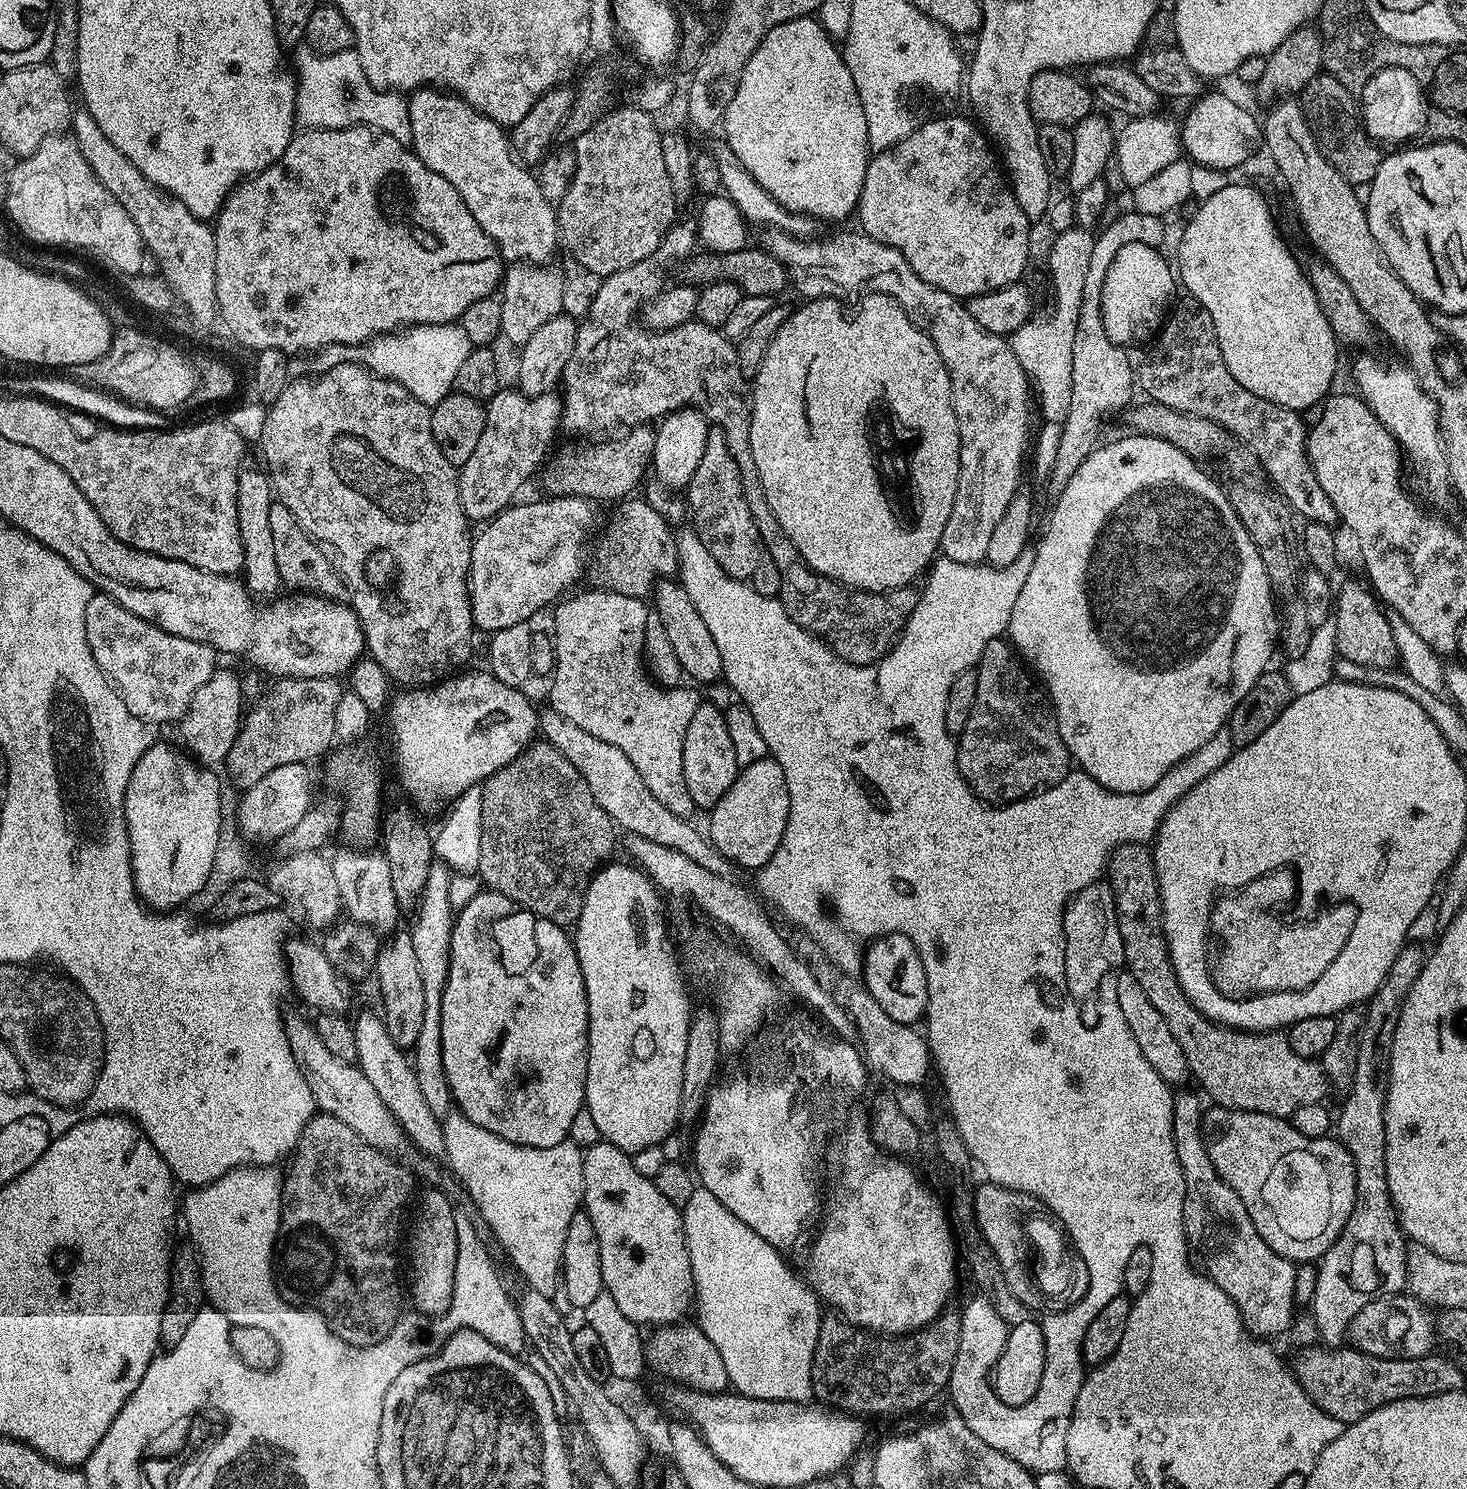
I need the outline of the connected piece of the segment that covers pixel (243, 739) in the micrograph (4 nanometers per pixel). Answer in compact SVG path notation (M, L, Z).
M331 676L322 678L280 678L256 706L243 719L240 733L236 736L234 746L226 761L228 776L240 787L240 790L253 788L258 782L267 780L270 773L278 770L278 766L287 764L307 764L316 759L337 739L335 732L335 715L342 693L341 681Z

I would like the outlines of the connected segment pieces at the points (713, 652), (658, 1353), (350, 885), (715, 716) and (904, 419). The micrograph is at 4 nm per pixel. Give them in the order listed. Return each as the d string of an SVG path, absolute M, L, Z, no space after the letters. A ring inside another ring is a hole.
M661 579L655 587L652 600L656 602L654 609L660 614L664 630L668 635L671 655L677 660L675 663L687 677L690 675L700 682L712 682L716 678L718 680L723 673L721 658L716 642L708 632L706 622L702 621L701 614L698 613L695 603L682 584L675 579L663 580Z
M681 1322L678 1324L669 1324L655 1329L652 1337L648 1336L646 1340L646 1360L650 1368L662 1375L676 1386L685 1388L695 1388L698 1392L723 1392L729 1387L728 1375L726 1374L726 1362L722 1362L722 1354L706 1338L706 1334L695 1323Z
M344 846L331 857L334 877L341 891L343 911L351 919L375 929L377 933L392 934L397 931L396 919L402 915L400 903L394 894L394 882L390 882L390 862L383 851L367 852L364 846Z
M706 700L694 712L694 718L687 726L686 737L683 738L682 764L687 792L697 809L710 810L721 800L722 794L736 781L740 767L736 762L736 754L728 732L725 713L720 706L718 708Z
M870 292L859 297L860 305L853 312L847 312L838 301L832 300L831 295L824 294L819 298L812 298L809 304L801 306L797 312L789 311L785 318L788 325L788 380L759 380L757 376L750 380L752 421L750 422L750 454L754 454L754 466L758 470L758 478L762 482L762 490L766 494L766 502L778 522L778 526L790 538L790 542L798 550L801 560L815 575L835 580L837 584L845 585L853 590L865 592L884 592L893 588L903 588L913 583L912 579L920 571L927 569L937 559L940 552L940 539L942 530L946 530L946 518L950 518L950 510L954 506L954 494L958 490L958 470L960 469L960 435L958 434L958 418L954 414L954 402L952 401L952 387L950 386L950 374L942 362L942 354L938 354L938 346L914 323L909 316L889 296L883 296L877 292Z

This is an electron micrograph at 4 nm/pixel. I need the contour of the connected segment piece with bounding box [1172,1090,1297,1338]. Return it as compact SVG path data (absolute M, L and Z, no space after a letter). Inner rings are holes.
M1188 1090L1177 1091L1172 1097L1172 1141L1176 1157L1182 1166L1182 1178L1186 1186L1182 1210L1187 1216L1189 1235L1193 1235L1198 1246L1201 1247L1203 1259L1208 1261L1210 1278L1234 1302L1236 1316L1244 1325L1245 1333L1256 1338L1268 1338L1271 1332L1282 1331L1292 1320L1292 1312L1296 1308L1294 1278L1297 1265L1282 1258L1274 1250L1270 1250L1270 1246L1253 1226L1250 1214L1246 1214L1246 1206L1242 1206L1242 1198L1238 1198L1238 1194L1234 1194L1230 1186L1226 1186L1218 1170L1214 1170L1214 1162L1210 1162L1210 1154L1206 1154L1204 1145L1201 1097L1184 1091Z

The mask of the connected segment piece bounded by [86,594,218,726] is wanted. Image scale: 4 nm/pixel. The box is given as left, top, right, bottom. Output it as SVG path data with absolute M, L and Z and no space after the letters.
M107 594L93 595L90 606L86 608L86 634L90 650L94 654L94 662L98 662L105 676L112 681L122 702L126 702L126 710L157 726L175 725L183 720L194 694L198 694L198 690L206 686L206 682L218 668L218 653L213 647L209 652L164 652L164 631L157 624L138 618Z

